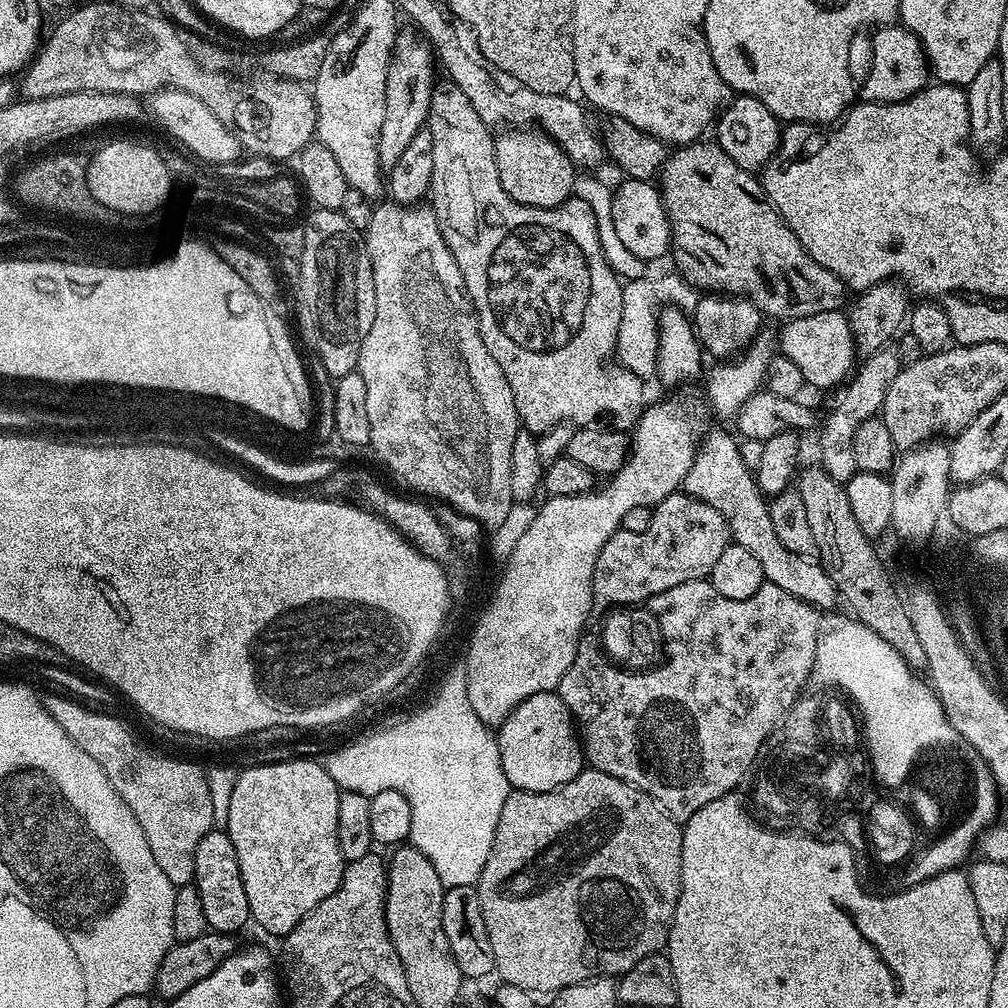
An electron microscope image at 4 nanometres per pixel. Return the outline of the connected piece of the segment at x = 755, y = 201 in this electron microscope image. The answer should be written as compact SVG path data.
M693 142L677 147L667 157L667 160L664 161L664 165L658 173L660 197L664 203L664 209L672 227L670 256L671 259L676 259L675 271L683 276L697 290L715 290L720 294L744 296L750 302L754 302L754 306L758 306L765 317L772 319L773 316L774 319L780 320L779 322L787 322L794 318L806 318L810 314L841 311L845 307L844 295L846 295L846 289L844 283L833 272L826 270L826 266L822 266L818 262L814 262L814 258L810 258L810 254L804 249L802 242L794 234L794 230L790 230L787 222L776 212L772 201L765 196L761 181L753 173L742 170L742 166L738 166L738 162L734 162L734 158L730 158L730 154L726 154L726 150L722 150L719 144L715 142L709 142L709 144L704 143Z

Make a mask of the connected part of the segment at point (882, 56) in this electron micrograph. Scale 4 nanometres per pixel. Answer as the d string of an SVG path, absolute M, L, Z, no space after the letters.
M880 26L872 36L872 65L868 77L862 80L862 96L865 101L893 104L899 100L909 100L929 83L930 69L928 57L920 39L903 26Z

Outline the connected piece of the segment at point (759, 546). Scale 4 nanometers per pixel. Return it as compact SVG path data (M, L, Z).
M712 432L705 440L703 437L699 441L696 457L682 485L683 491L706 502L706 506L714 506L714 510L726 518L731 539L738 546L746 546L746 550L750 550L750 554L762 562L762 574L767 583L782 586L782 590L802 598L817 610L835 609L832 607L838 601L836 583L830 579L824 565L811 556L794 554L794 550L786 550L786 546L778 542L768 509L769 501L756 485L753 469L749 461L748 464L744 461L736 445L737 437L729 432Z

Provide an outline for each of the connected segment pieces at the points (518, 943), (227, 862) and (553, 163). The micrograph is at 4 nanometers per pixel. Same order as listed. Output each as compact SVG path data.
M591 766L585 767L578 778L570 778L570 782L554 790L509 791L506 806L502 806L502 814L498 818L490 858L486 858L486 866L482 866L482 874L474 885L478 902L482 902L482 919L486 922L486 934L490 934L490 947L494 949L495 975L501 976L504 984L518 986L518 990L551 994L561 992L566 986L580 984L583 980L594 980L597 976L620 978L648 955L663 953L668 947L668 931L680 897L683 837L681 825L645 792Z
M213 830L205 834L202 842L198 842L198 850L194 854L194 887L198 890L198 898L202 898L202 910L206 914L209 929L214 932L239 933L244 923L249 923L250 906L246 902L246 886L242 886L242 870L238 870L238 854L234 854L234 842L230 842L227 831Z
M504 130L494 139L494 162L498 166L498 182L502 182L502 190L514 198L514 202L522 202L526 206L551 208L555 210L560 204L573 199L572 187L578 175L577 165L562 151L559 144L539 130Z

